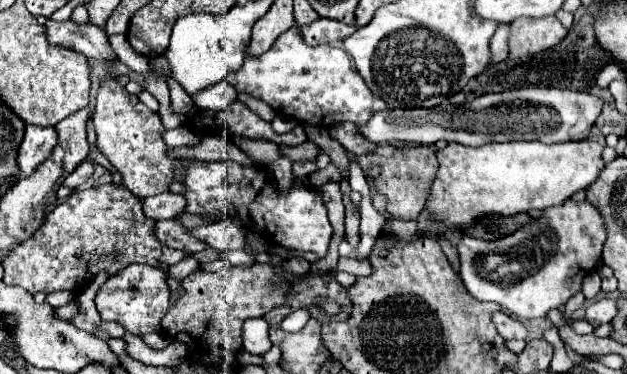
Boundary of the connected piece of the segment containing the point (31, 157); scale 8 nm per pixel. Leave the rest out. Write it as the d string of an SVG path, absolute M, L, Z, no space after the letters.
M26 126L26 136L20 146L20 178L26 178L36 170L44 158L52 152L56 146L56 130L52 126Z

